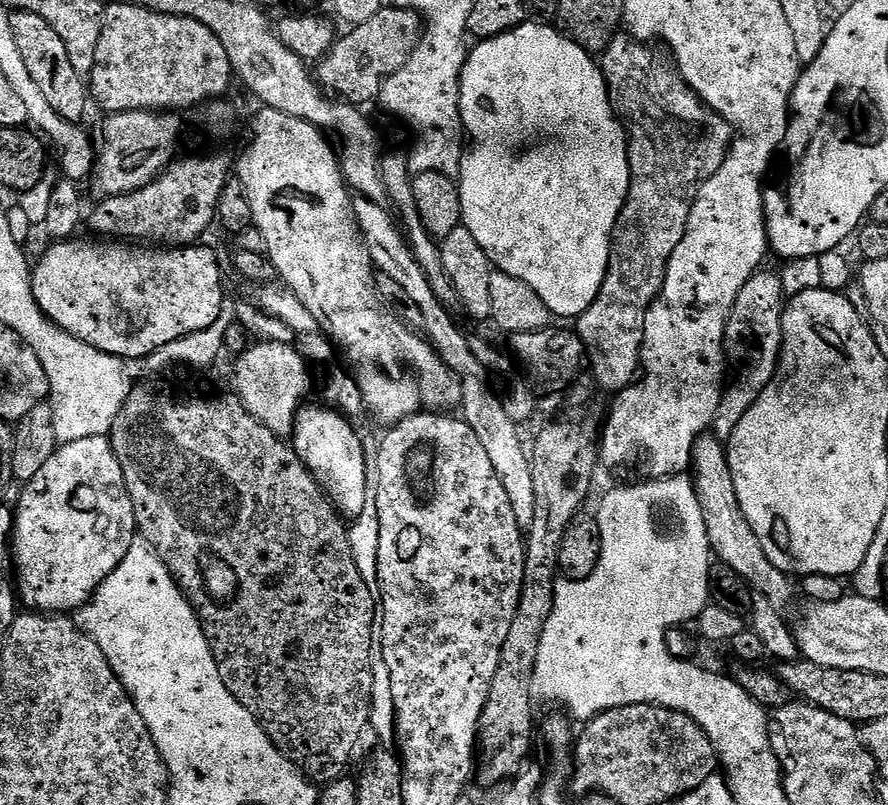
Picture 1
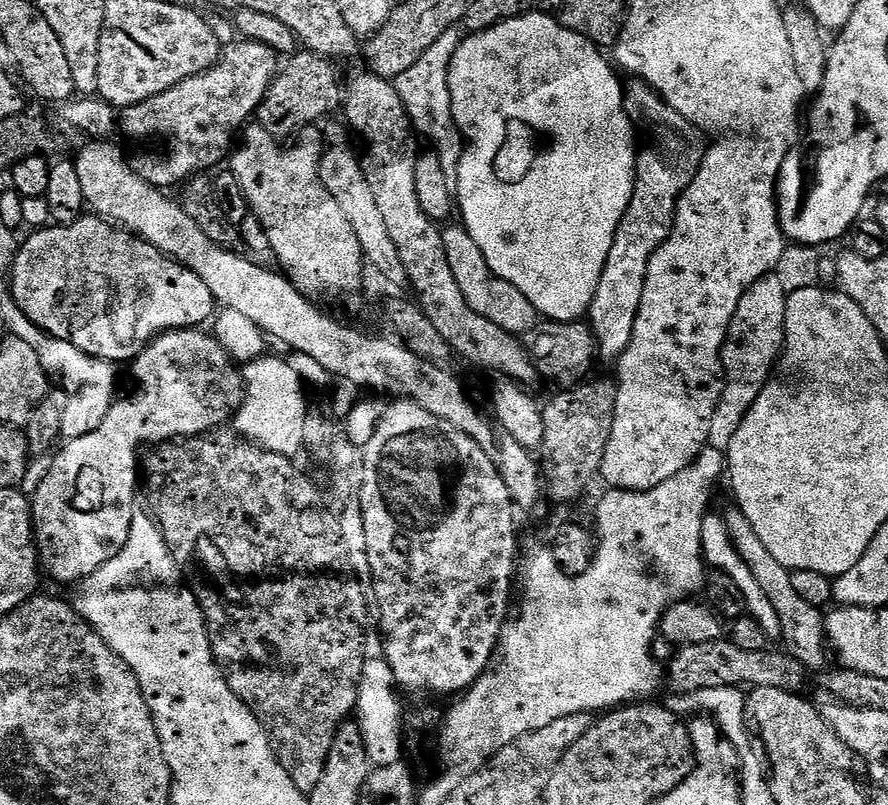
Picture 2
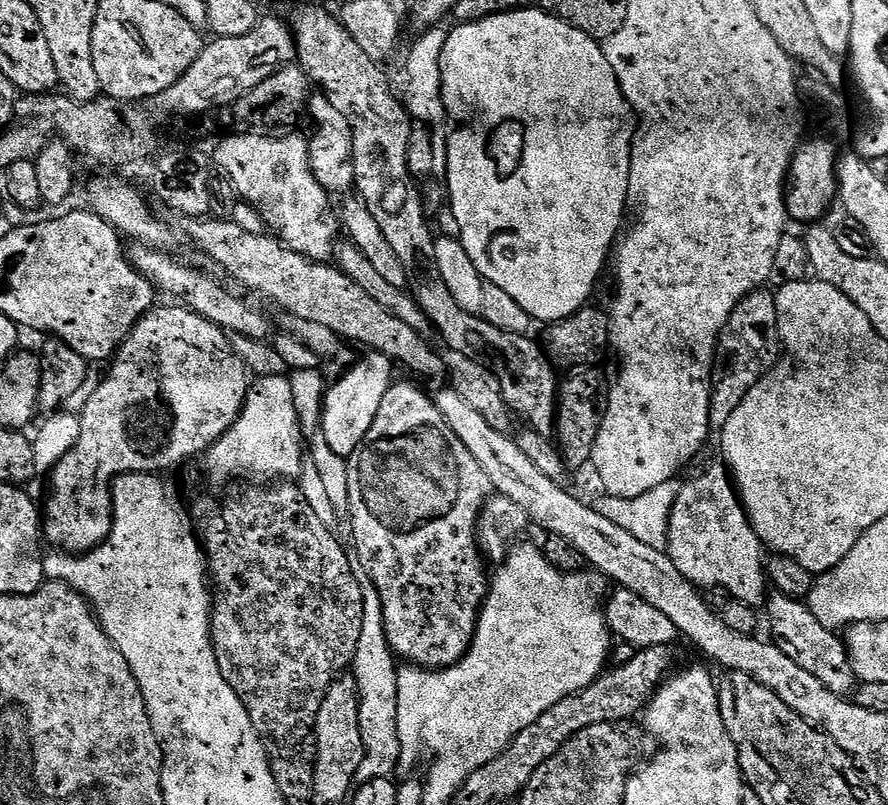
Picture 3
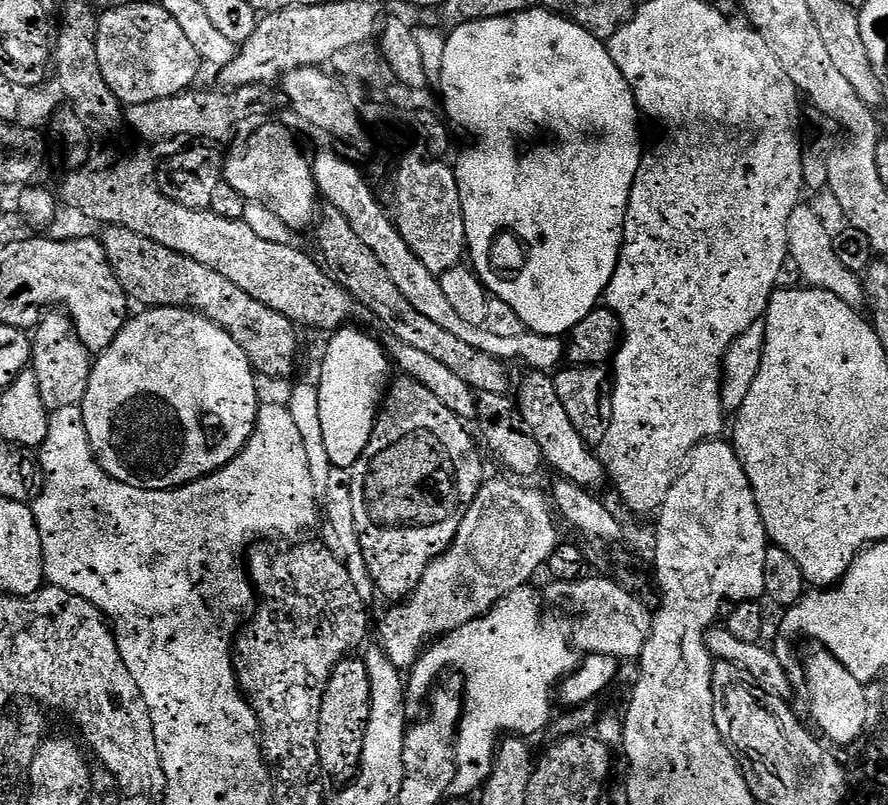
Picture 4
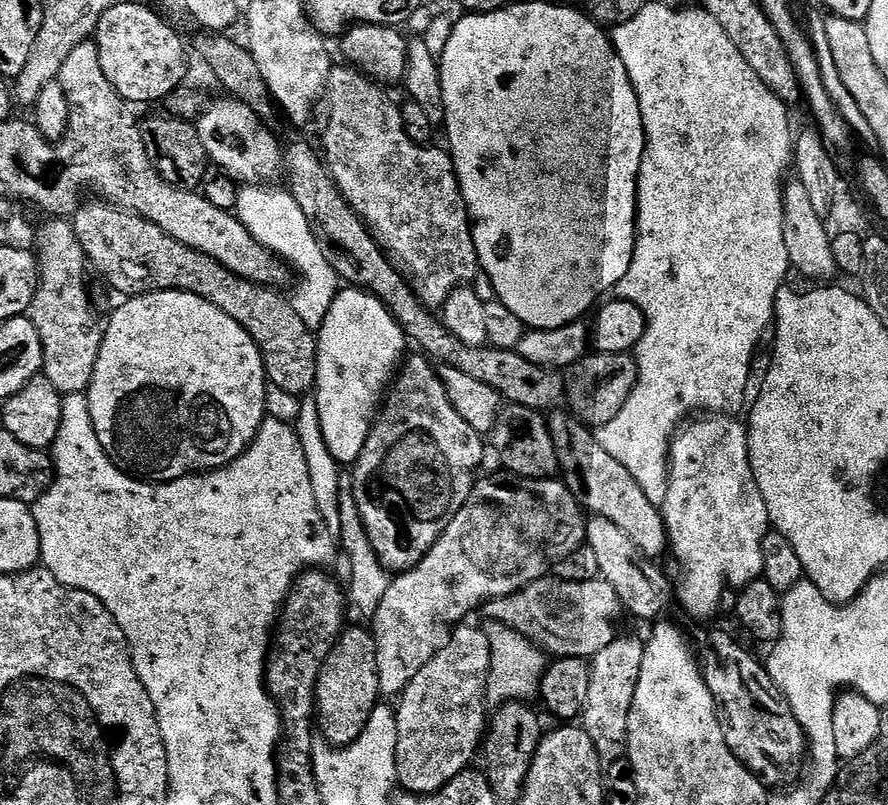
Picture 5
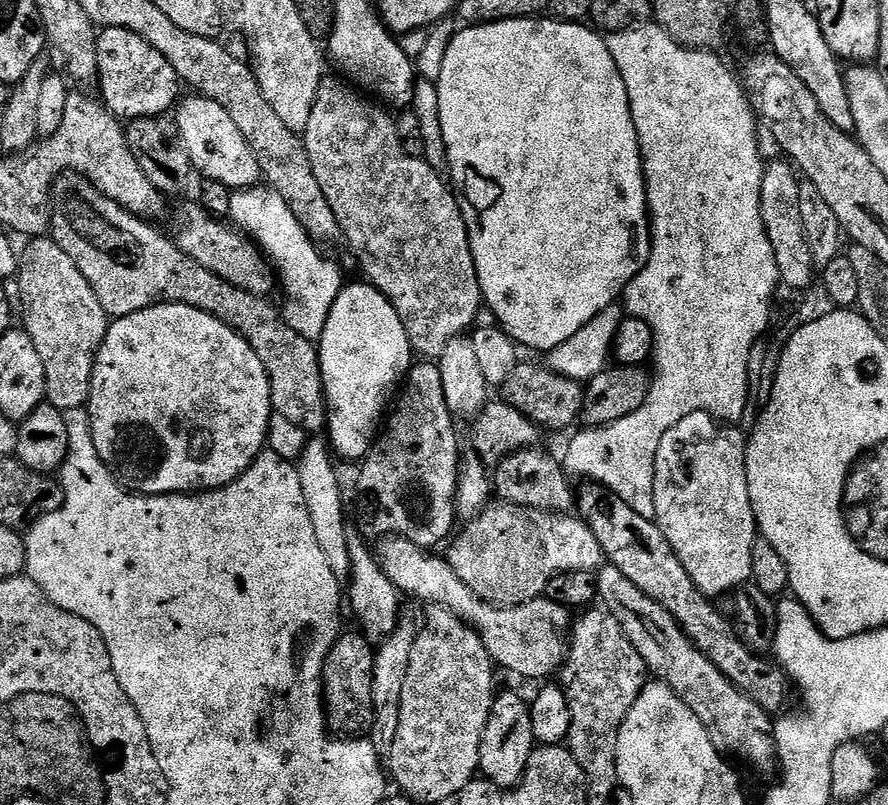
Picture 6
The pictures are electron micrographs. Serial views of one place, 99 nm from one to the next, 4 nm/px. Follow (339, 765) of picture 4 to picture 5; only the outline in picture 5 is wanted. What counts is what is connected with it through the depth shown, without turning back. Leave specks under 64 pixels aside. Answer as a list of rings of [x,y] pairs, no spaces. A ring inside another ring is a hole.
[[[345,627],[336,645],[324,659],[320,677],[316,679],[314,693],[314,716],[318,721],[318,732],[332,746],[352,744],[362,734],[370,714],[375,710],[380,695],[380,679],[376,665],[376,640],[367,627]]]

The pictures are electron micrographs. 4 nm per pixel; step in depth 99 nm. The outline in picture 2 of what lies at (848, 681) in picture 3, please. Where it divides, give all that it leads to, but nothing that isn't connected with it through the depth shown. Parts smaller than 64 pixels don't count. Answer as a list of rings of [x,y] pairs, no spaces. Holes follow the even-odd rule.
[[[735,506],[729,508],[729,512],[723,513],[726,530],[730,530],[730,538],[738,550],[738,554],[742,554],[742,562],[746,562],[746,566],[750,566],[750,574],[754,574],[758,586],[762,586],[766,600],[774,605],[774,610],[778,610],[778,622],[782,622],[780,631],[782,640],[789,644],[787,647],[805,667],[811,668],[812,666],[816,668],[815,670],[827,669],[830,664],[828,661],[830,652],[826,647],[824,634],[825,613],[819,608],[810,606],[810,602],[806,602],[797,594],[794,585],[790,583],[792,572],[786,566],[782,566],[782,562],[777,562],[770,554],[770,550],[766,550],[766,546],[762,546],[758,534],[754,534],[754,526],[750,526],[750,522],[746,522],[746,514],[742,514],[740,509]]]

